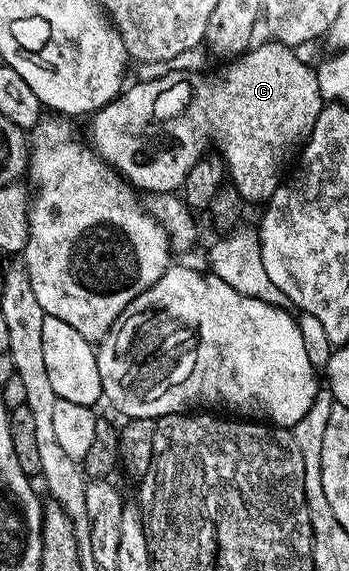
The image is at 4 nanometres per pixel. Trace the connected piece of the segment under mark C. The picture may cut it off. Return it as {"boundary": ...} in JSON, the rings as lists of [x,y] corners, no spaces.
{"boundary":[[[266,41],[260,46],[252,45],[244,54],[220,65],[223,67],[216,74],[178,70],[148,82],[136,81],[135,86],[128,85],[109,105],[90,115],[91,149],[112,170],[122,174],[136,191],[149,190],[154,196],[182,191],[185,176],[189,176],[193,164],[214,147],[244,203],[266,203],[284,181],[283,169],[290,162],[292,165],[307,145],[313,124],[317,124],[317,116],[321,116],[325,105],[318,73],[310,70],[292,47]]]}

